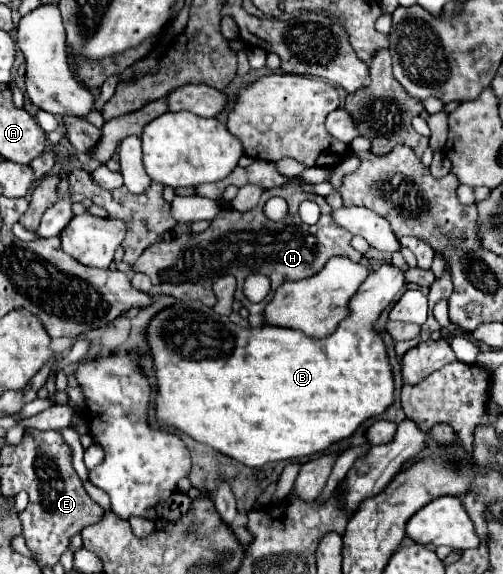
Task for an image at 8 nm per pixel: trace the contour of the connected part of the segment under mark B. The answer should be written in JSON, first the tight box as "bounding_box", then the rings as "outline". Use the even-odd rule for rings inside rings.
{"bounding_box":[148,265,404,467],"outline":[[[380,265],[378,271],[370,273],[368,279],[360,285],[358,293],[352,297],[350,301],[350,313],[344,321],[340,321],[338,329],[324,339],[310,339],[306,337],[302,331],[294,331],[294,329],[282,329],[282,327],[246,327],[240,329],[238,325],[234,325],[228,317],[216,315],[212,309],[204,307],[200,301],[192,301],[192,303],[176,303],[174,307],[168,307],[164,311],[160,311],[150,327],[148,327],[148,341],[152,347],[152,355],[154,355],[154,363],[156,363],[156,379],[158,379],[158,395],[156,395],[156,413],[160,423],[164,425],[172,425],[184,433],[188,433],[192,439],[206,443],[210,447],[214,447],[216,451],[248,465],[248,467],[262,467],[266,463],[272,461],[284,461],[284,459],[298,459],[298,457],[308,457],[314,453],[322,453],[324,449],[328,449],[332,443],[338,443],[342,439],[348,439],[350,435],[354,435],[354,431],[370,417],[382,415],[392,403],[394,403],[394,375],[392,375],[392,365],[388,361],[388,353],[386,353],[386,345],[382,335],[376,329],[376,321],[380,317],[380,313],[388,307],[388,303],[392,303],[392,299],[396,297],[396,293],[404,287],[404,273],[394,267],[394,265]]]}

